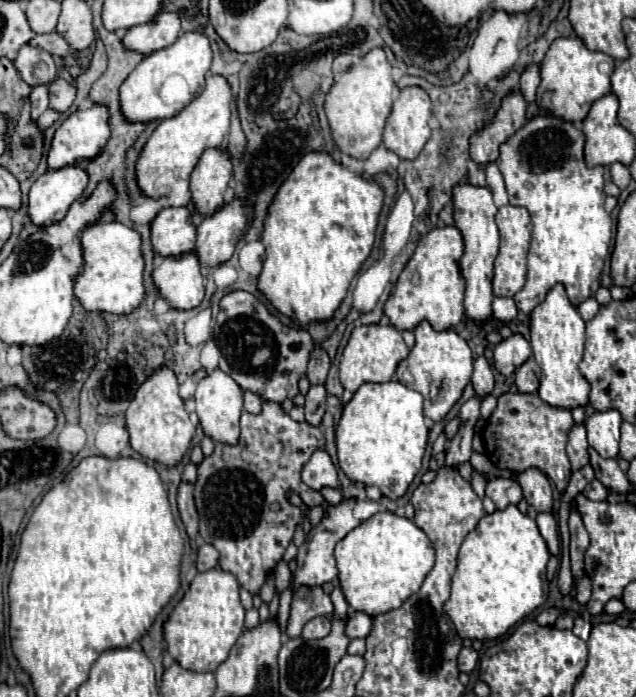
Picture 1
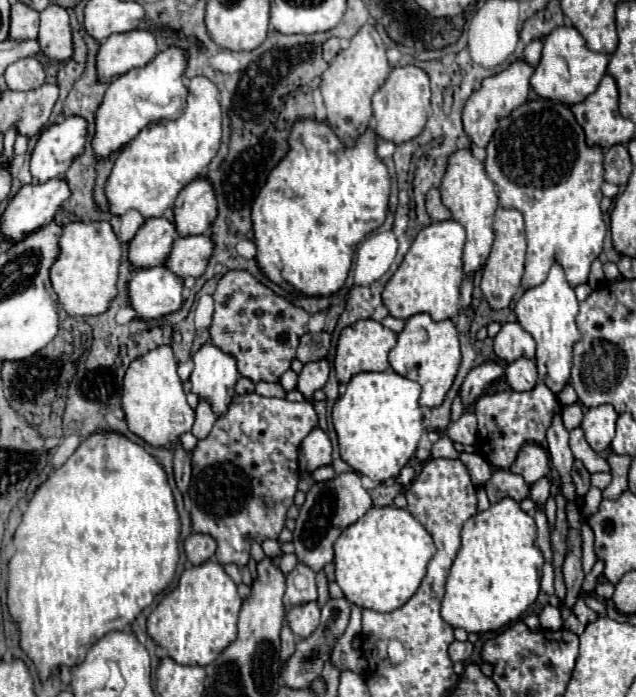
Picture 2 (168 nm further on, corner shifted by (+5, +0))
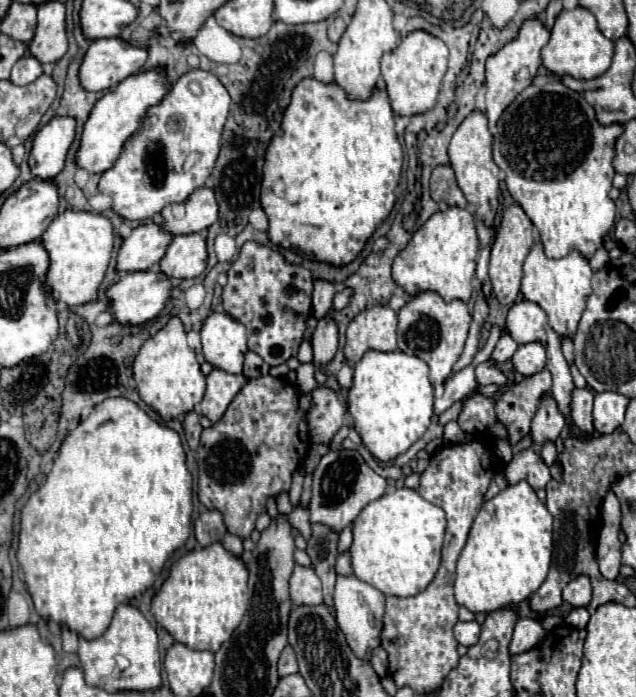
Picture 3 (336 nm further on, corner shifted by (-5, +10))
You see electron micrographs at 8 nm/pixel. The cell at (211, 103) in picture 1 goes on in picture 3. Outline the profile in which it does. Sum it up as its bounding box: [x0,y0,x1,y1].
[97,70,231,220]

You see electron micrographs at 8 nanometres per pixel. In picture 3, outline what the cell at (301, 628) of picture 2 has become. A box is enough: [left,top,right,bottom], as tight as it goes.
[289,564,323,606]

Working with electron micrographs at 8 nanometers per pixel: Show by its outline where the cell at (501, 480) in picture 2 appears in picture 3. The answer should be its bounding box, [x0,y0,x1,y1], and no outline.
[505,450,551,490]

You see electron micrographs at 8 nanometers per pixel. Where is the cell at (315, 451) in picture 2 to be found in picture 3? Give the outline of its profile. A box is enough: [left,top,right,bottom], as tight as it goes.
[307,386,345,442]

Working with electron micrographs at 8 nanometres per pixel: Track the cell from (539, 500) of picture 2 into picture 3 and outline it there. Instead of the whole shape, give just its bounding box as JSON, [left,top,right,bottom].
[541,442,557,466]

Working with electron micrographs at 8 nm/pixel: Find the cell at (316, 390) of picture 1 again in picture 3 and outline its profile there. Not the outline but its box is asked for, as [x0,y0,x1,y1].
[311,316,337,368]

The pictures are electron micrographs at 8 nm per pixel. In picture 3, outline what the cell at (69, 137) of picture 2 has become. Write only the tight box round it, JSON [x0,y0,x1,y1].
[29,116,75,180]

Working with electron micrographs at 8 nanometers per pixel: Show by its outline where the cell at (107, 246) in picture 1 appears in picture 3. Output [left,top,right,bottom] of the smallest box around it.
[41,210,113,306]

